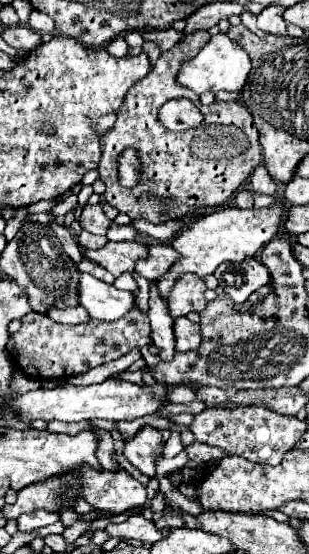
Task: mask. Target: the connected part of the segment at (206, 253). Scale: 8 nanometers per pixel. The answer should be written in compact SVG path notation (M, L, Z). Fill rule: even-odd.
M274 202L268 208L252 208L252 210L240 210L240 208L224 208L216 210L208 216L202 216L196 220L190 228L182 230L182 234L174 240L174 248L182 254L182 258L156 282L162 296L168 296L170 288L174 286L176 278L182 274L196 274L200 278L214 274L214 270L222 262L242 262L246 258L256 256L260 248L264 248L280 230L284 222L284 204Z

